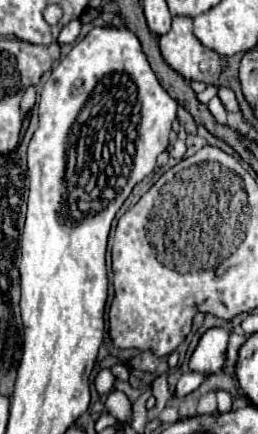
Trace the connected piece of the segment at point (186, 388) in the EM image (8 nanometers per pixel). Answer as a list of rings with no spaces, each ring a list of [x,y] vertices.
[[[184,373],[184,375],[180,377],[180,381],[176,383],[176,397],[178,397],[178,399],[184,399],[186,395],[194,393],[194,391],[202,385],[204,379],[206,379],[206,377],[200,375],[200,373]]]

